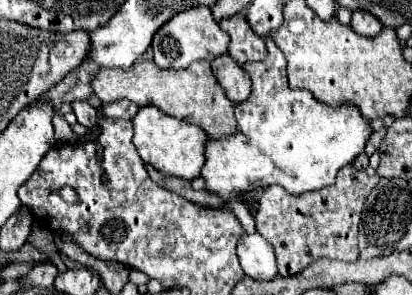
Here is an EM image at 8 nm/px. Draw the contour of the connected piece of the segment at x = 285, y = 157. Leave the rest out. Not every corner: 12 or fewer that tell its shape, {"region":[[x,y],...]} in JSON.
{"region":[[270,36],[244,66],[236,134],[204,148],[206,192],[256,232],[244,192],[326,188],[372,134],[356,106],[290,90]]}

